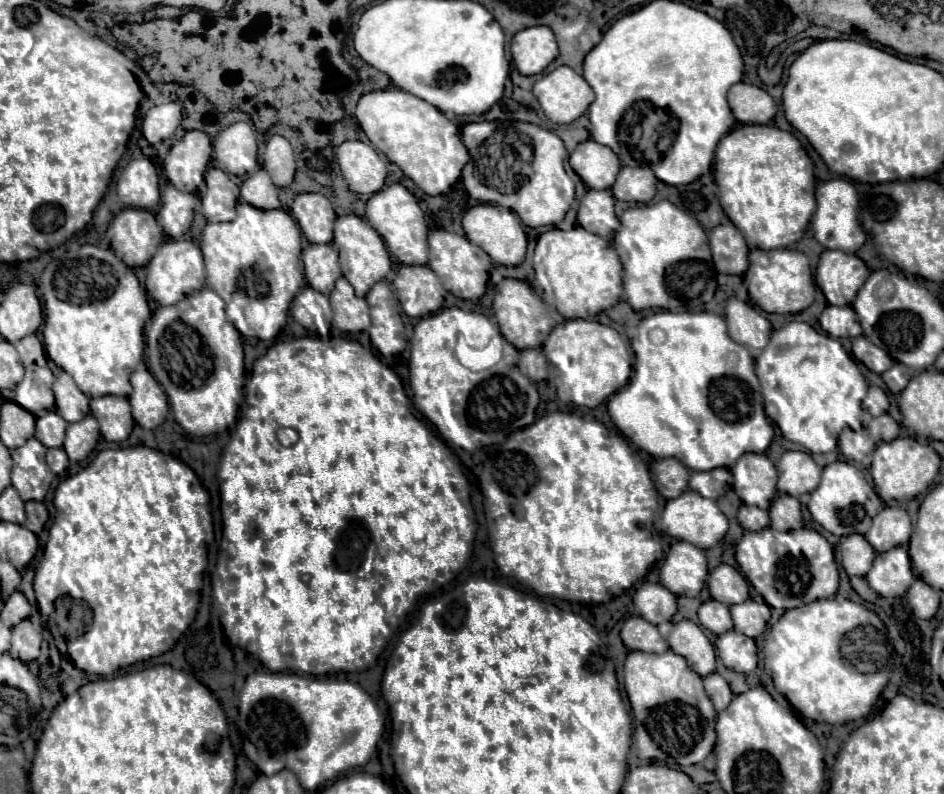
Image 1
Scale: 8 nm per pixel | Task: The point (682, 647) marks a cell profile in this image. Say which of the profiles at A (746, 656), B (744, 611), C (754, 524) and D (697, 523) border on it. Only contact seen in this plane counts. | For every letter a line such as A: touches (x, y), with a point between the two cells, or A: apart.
A: touches (716, 652)
B: apart
C: apart
D: apart

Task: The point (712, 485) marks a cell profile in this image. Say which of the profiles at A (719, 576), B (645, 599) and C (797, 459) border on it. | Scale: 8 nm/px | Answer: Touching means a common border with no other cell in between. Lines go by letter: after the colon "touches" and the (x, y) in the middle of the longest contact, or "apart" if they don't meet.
A: apart
B: apart
C: apart

